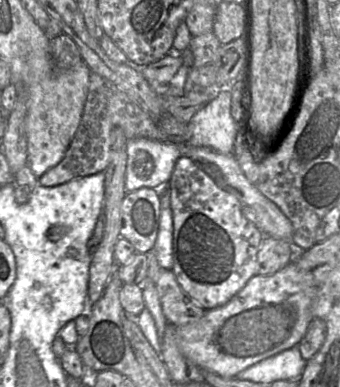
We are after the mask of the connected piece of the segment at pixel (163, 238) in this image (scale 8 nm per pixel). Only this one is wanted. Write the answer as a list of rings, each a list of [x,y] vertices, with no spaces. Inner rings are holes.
[[[168,184],[159,189],[159,199],[159,229],[153,252],[160,268],[171,270],[173,267],[173,216]]]

